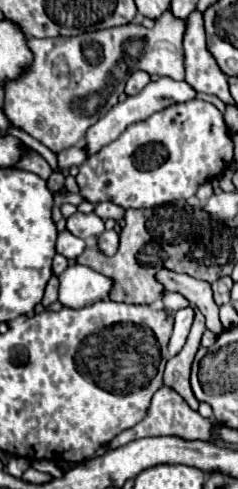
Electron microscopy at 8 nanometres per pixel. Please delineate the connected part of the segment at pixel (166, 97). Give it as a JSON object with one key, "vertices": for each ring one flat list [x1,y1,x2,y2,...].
{"vertices":[[161,77,159,81,151,81,141,93,137,93,137,95,133,95,133,97,127,97,123,103,117,103,103,119,99,119,99,121,87,131,87,135,85,135,85,145,87,145,87,149,89,149,89,155,95,153,95,151,99,151,103,145,115,141,115,139,125,131,127,125,137,123,137,121,145,121,145,119,149,119,153,113,157,113,157,111,161,111,161,109,167,109,167,107,173,105,173,103,187,103,187,101,195,99,195,95,197,95,197,91,195,91,187,81,173,81,171,77]]}

